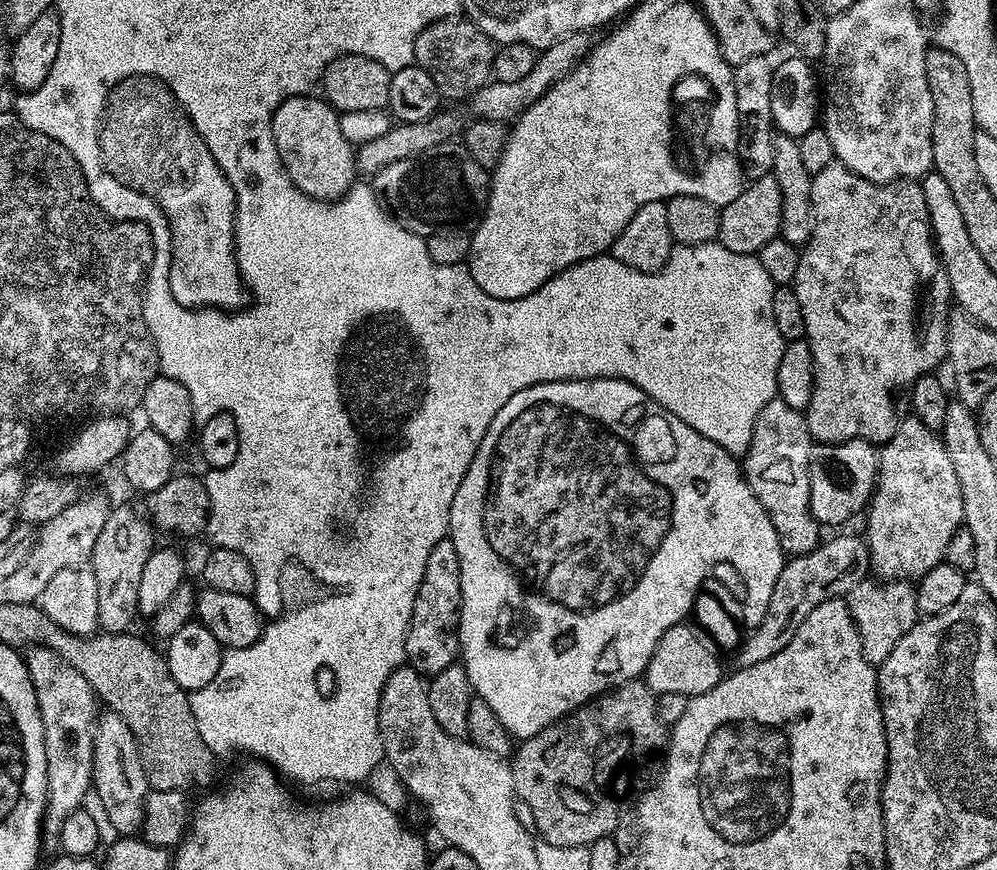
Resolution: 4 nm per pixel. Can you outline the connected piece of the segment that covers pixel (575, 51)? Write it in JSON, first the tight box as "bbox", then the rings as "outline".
{"bbox":[470,32,590,124],"outline":[[[571,32],[569,36],[564,36],[558,42],[551,44],[549,48],[543,49],[537,55],[530,74],[525,77],[514,82],[500,82],[493,79],[491,82],[483,84],[470,97],[473,112],[471,115],[495,124],[515,121],[516,117],[520,116],[534,102],[538,102],[538,98],[542,98],[542,94],[546,94],[548,88],[558,83],[575,64],[580,63],[588,55],[590,51],[590,39],[588,40],[588,38],[590,38],[588,32]]]}

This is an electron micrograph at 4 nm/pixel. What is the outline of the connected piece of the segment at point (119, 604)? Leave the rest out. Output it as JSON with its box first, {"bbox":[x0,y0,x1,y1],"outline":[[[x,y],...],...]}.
{"bbox":[90,507,154,634],"outline":[[[113,507],[106,518],[106,526],[102,526],[102,534],[98,534],[98,542],[94,542],[90,567],[97,578],[97,618],[99,627],[108,634],[129,631],[133,627],[132,619],[138,616],[138,581],[142,579],[146,558],[150,558],[154,550],[153,525],[141,516],[132,508]]]}

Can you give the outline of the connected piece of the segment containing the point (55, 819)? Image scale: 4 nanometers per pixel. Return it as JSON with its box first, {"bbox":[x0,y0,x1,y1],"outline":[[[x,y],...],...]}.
{"bbox":[24,647,98,838],"outline":[[[29,647],[24,664],[28,667],[30,682],[38,698],[48,763],[48,804],[44,808],[42,832],[45,837],[56,838],[62,830],[62,822],[82,807],[92,786],[98,698],[86,678],[82,678],[82,674],[78,674],[78,670],[74,670],[74,666],[70,666],[54,650]]]}

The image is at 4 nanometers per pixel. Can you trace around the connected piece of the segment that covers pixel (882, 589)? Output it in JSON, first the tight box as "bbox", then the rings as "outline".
{"bbox":[847,578,920,666],"outline":[[[865,578],[854,586],[847,594],[850,618],[854,618],[854,626],[858,630],[858,638],[862,642],[862,654],[866,662],[879,666],[890,658],[890,650],[902,642],[902,638],[916,624],[920,611],[916,601],[916,589],[907,580],[881,580]]]}

